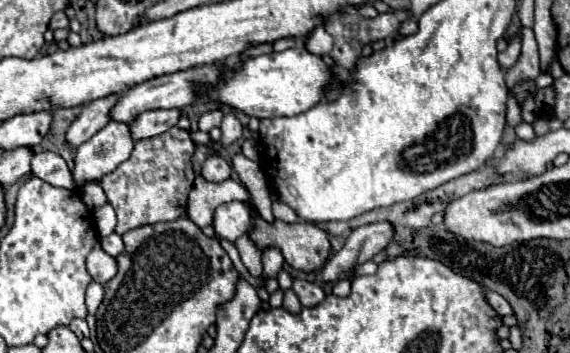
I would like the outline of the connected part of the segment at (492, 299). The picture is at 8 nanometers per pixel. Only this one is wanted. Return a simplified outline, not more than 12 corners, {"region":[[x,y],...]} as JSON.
{"region":[[488,291],[492,303],[502,317],[514,313],[512,305],[500,295]]}

